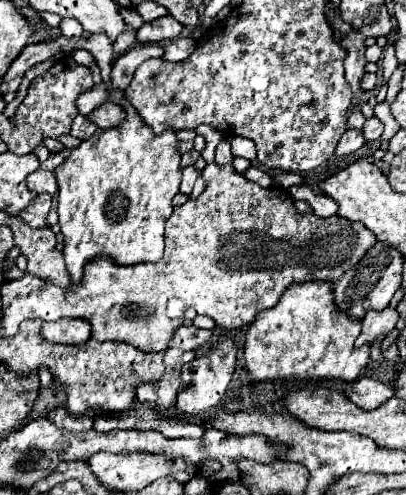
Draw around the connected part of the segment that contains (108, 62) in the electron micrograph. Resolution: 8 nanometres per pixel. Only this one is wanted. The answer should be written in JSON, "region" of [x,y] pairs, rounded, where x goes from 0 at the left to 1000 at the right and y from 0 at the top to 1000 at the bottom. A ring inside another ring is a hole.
{"region":[[[232,69],[232,73],[222,73],[212,81],[207,101],[217,101],[236,117],[236,125],[241,125],[241,133],[251,141],[251,162],[266,162],[271,158],[271,137],[276,137],[276,117],[281,117],[276,85],[266,85],[261,73]]]}

